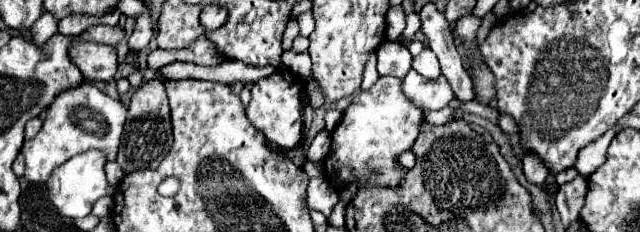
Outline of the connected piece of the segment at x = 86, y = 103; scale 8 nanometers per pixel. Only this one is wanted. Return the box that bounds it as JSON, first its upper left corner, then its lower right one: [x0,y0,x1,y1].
[21,81,127,183]

